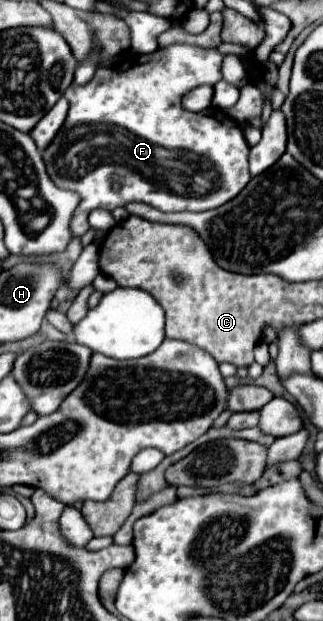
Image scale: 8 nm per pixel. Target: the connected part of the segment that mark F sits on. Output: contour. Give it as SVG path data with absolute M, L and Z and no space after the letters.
M171 44L151 54L129 54L113 68L99 68L87 84L71 84L65 90L69 114L55 140L43 152L43 162L55 186L77 192L81 198L71 218L73 236L87 232L87 216L95 208L115 210L129 202L145 202L163 212L203 212L223 206L247 186L251 180L247 164L249 146L241 126L219 108L217 112L213 108L189 112L181 106L181 98L189 90L223 78L223 58L225 54L217 48Z

